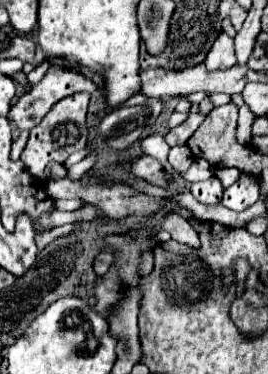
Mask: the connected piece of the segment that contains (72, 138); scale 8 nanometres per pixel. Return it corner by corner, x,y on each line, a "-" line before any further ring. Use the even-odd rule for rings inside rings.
74,93
74,95
68,95
68,97
60,99
46,113
42,123
36,125
30,131
28,145
22,151
22,163
26,163
26,167
28,167
28,171
32,175
38,175
38,179
42,179
44,167
50,161
64,163
68,159
68,155
72,155
72,153
76,153
76,151
86,147
86,141
88,141
88,133
86,133
86,109
88,109
88,101
90,101
88,93

